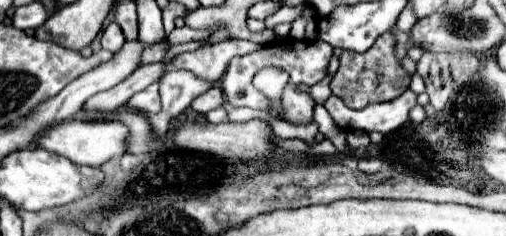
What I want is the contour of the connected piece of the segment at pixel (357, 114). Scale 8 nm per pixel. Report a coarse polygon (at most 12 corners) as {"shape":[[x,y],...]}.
{"shape":[[329,96],[325,108],[342,130],[387,134],[407,122],[417,96],[353,110]]}

